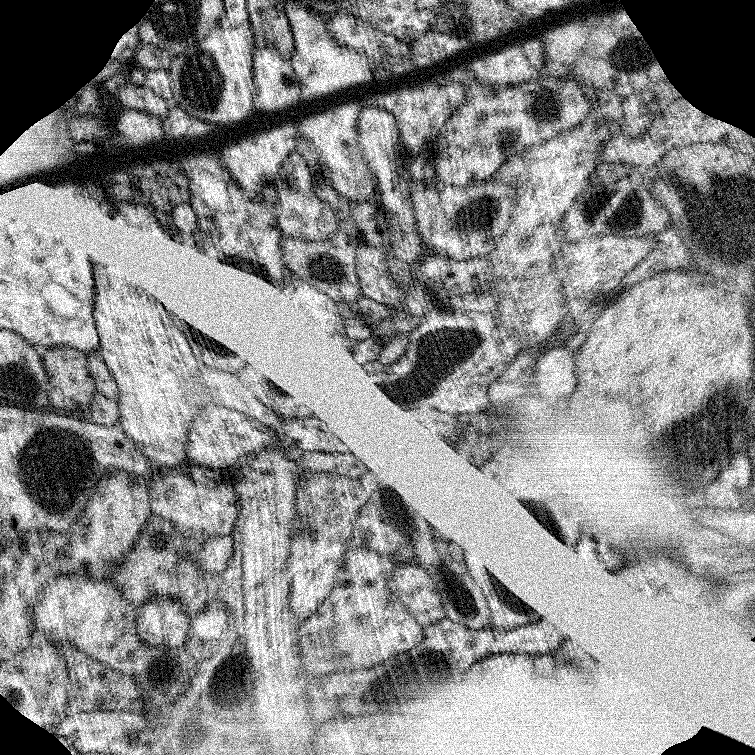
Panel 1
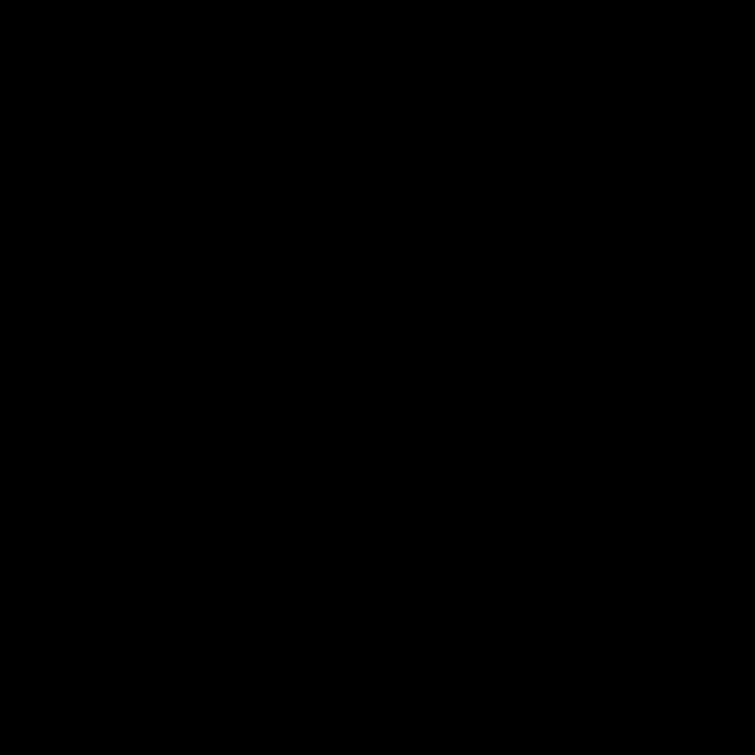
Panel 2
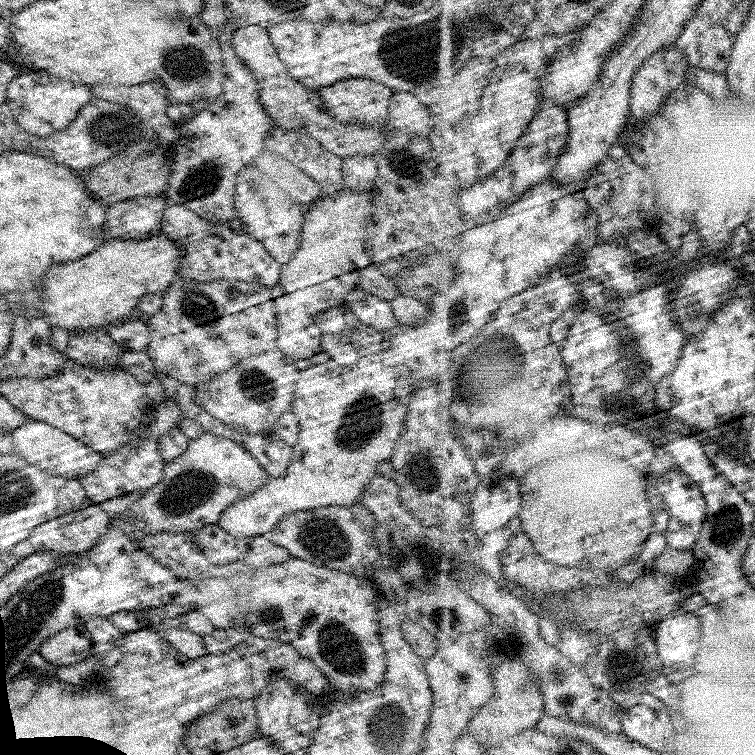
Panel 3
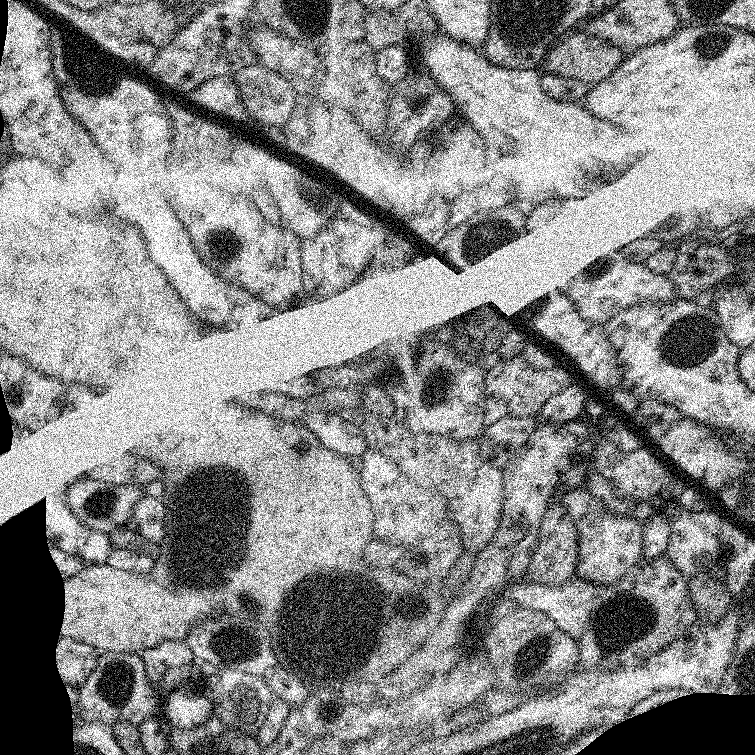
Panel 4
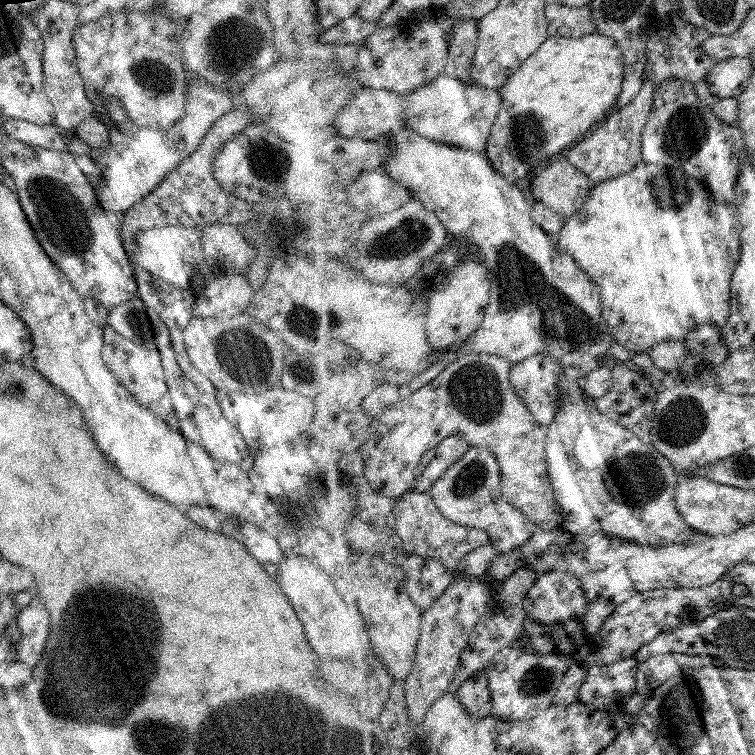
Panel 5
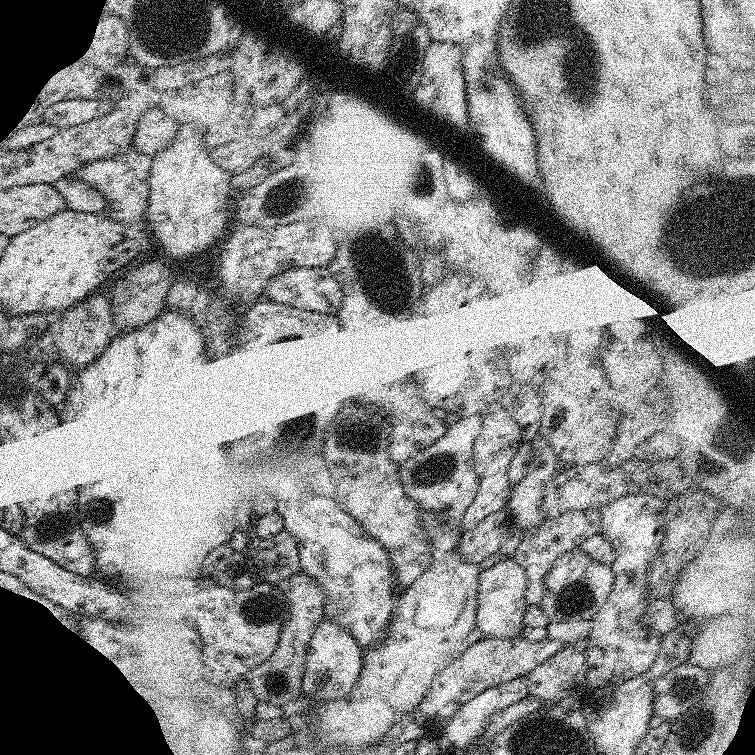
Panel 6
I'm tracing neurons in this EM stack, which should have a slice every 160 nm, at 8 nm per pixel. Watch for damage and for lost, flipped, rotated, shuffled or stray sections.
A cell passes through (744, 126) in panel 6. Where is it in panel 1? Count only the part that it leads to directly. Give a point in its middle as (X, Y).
(727, 492)

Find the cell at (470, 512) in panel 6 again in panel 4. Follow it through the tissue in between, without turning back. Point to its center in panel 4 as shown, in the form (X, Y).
(527, 391)

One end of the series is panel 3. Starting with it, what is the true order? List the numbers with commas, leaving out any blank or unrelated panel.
3, 1, 4, 5, 6

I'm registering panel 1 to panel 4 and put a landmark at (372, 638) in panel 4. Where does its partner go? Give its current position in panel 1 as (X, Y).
(716, 179)

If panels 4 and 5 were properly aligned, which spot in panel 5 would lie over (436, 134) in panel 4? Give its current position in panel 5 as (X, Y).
(448, 259)

